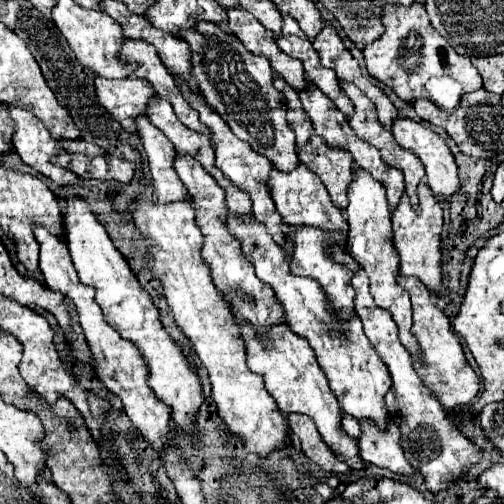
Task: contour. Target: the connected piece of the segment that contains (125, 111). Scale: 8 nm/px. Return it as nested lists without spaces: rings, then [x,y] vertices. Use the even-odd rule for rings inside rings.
[[[97,76],[99,102],[113,114],[113,118],[131,134],[137,134],[137,118],[147,114],[149,102],[155,98],[155,90],[139,78],[103,80]]]

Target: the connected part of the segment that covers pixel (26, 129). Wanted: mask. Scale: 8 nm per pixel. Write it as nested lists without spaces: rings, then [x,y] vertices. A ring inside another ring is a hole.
[[[9,106],[9,114],[15,122],[15,136],[13,136],[13,150],[21,156],[21,160],[35,168],[39,174],[51,178],[59,186],[75,186],[79,184],[79,178],[69,172],[59,168],[53,158],[63,152],[61,144],[51,138],[47,128],[33,116],[29,110]]]

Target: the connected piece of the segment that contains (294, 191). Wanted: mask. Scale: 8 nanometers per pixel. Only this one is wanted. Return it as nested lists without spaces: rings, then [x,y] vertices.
[[[299,164],[299,168],[295,168],[295,172],[279,172],[273,170],[271,178],[269,178],[269,188],[271,188],[271,198],[277,206],[277,212],[283,216],[285,224],[291,226],[313,226],[313,228],[321,228],[325,232],[339,232],[339,238],[343,238],[347,234],[347,220],[343,218],[341,210],[335,208],[329,200],[329,194],[323,186],[323,182],[319,180],[319,176],[315,176],[315,172],[311,172],[309,168],[305,168],[305,164]]]

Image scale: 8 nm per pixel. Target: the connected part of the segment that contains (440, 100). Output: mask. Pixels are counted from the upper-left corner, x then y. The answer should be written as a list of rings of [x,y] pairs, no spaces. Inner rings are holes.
[[[415,2],[411,6],[385,6],[383,26],[385,34],[377,42],[367,44],[363,50],[367,72],[389,86],[403,102],[411,104],[419,98],[425,98],[441,110],[451,112],[459,106],[463,94],[475,92],[483,86],[481,76],[471,60],[459,56],[447,44],[447,40],[439,36],[435,28],[431,28],[423,4]]]

